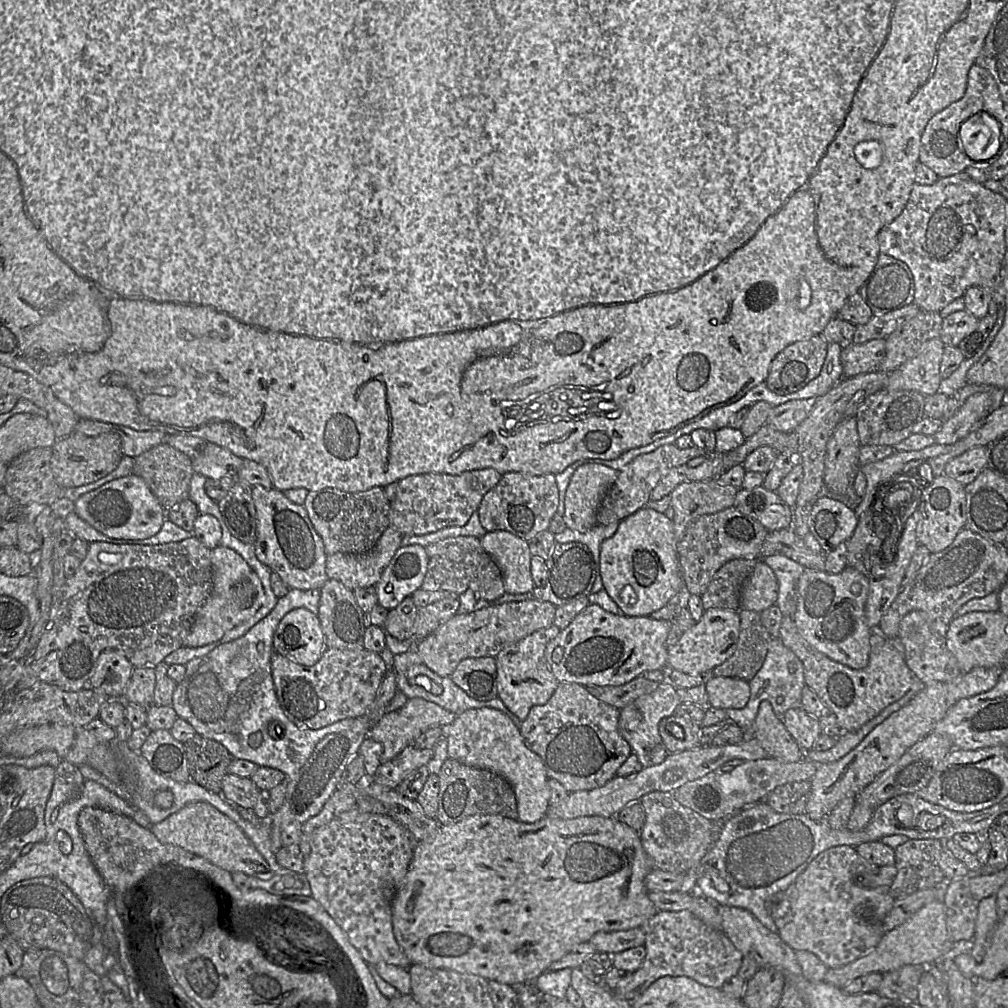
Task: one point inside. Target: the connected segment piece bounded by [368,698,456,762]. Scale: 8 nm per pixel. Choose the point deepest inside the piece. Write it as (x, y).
(395, 731)

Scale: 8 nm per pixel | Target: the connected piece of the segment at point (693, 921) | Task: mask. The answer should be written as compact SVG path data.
M688 910L659 911L641 929L645 933L645 959L636 972L612 989L615 996L630 1002L656 980L666 976L684 976L704 986L722 988L728 979L738 974L744 958L723 932L706 925Z

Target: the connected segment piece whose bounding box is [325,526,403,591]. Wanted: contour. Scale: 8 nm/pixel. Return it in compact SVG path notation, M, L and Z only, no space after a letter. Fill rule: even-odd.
M388 527L380 536L376 545L363 554L334 553L327 556L326 574L330 579L342 583L348 589L354 591L359 588L375 586L396 551L402 547L402 535Z

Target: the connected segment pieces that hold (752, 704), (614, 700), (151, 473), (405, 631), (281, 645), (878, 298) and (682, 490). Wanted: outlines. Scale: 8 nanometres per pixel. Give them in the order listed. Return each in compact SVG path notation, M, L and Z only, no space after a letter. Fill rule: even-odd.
M779 638L771 639L762 667L748 682L751 694L746 706L742 709L732 708L726 709L725 711L730 724L738 725L745 731L750 732L750 735L762 701L770 702L775 714L782 717L788 709L799 706L802 691L806 686L802 662L792 650L783 645Z
M639 676L620 686L587 686L588 692L597 699L619 710L637 698L655 691L660 683Z
M161 443L134 457L133 474L143 478L162 507L168 511L188 498L190 481L194 474L193 460L168 443Z
M411 597L405 598L397 607L389 610L387 619L383 624L386 634L399 641L413 640L413 625L418 607Z
M304 608L288 612L274 632L272 646L274 653L297 664L315 665L327 649L317 614Z
M880 252L878 261L858 293L873 315L883 315L914 303L915 286L909 267Z
M716 479L685 481L678 485L671 493L670 503L674 509L676 543L692 520L733 507L738 491L739 488L720 484Z

